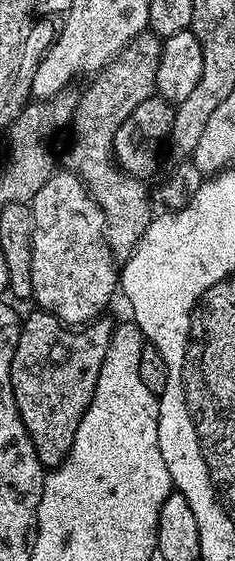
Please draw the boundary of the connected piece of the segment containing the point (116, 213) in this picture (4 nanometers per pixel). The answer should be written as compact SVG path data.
M147 29L129 43L117 57L103 67L89 80L86 92L82 96L77 96L74 104L74 114L72 116L72 132L74 140L70 143L70 163L69 170L73 171L82 184L90 190L90 195L100 205L104 213L106 222L106 240L112 249L115 260L125 261L130 254L140 245L144 233L148 229L152 212L150 212L150 199L152 203L152 191L145 187L143 180L136 175L130 175L123 167L118 166L118 160L114 158L114 134L120 125L132 115L132 109L136 105L144 105L150 95L155 94L156 85L156 65L160 65L160 53L162 52L162 39L155 35L153 31Z

